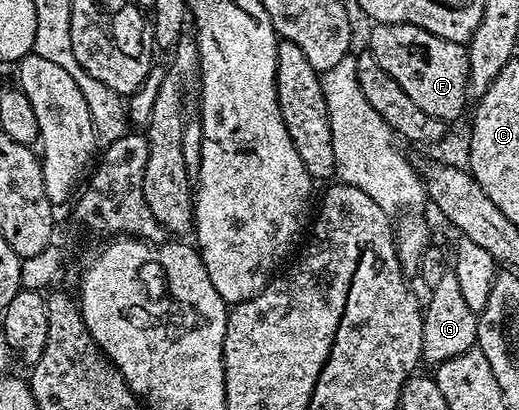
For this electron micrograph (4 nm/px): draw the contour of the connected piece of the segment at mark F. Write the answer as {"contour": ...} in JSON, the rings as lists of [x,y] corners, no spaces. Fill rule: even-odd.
{"contour":[[[381,22],[370,28],[370,54],[377,60],[377,64],[381,64],[381,68],[385,68],[385,72],[389,72],[389,76],[393,76],[393,80],[397,80],[397,84],[401,84],[401,88],[405,88],[409,100],[413,100],[417,108],[448,124],[454,123],[454,118],[462,116],[463,109],[469,103],[469,60],[464,43],[433,36],[433,32],[425,32],[425,28],[404,22]]]}

